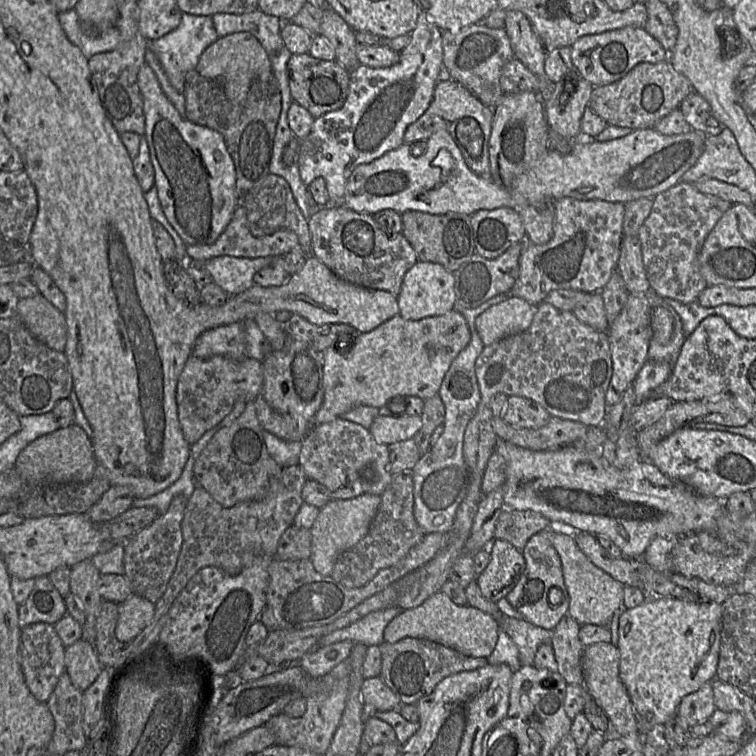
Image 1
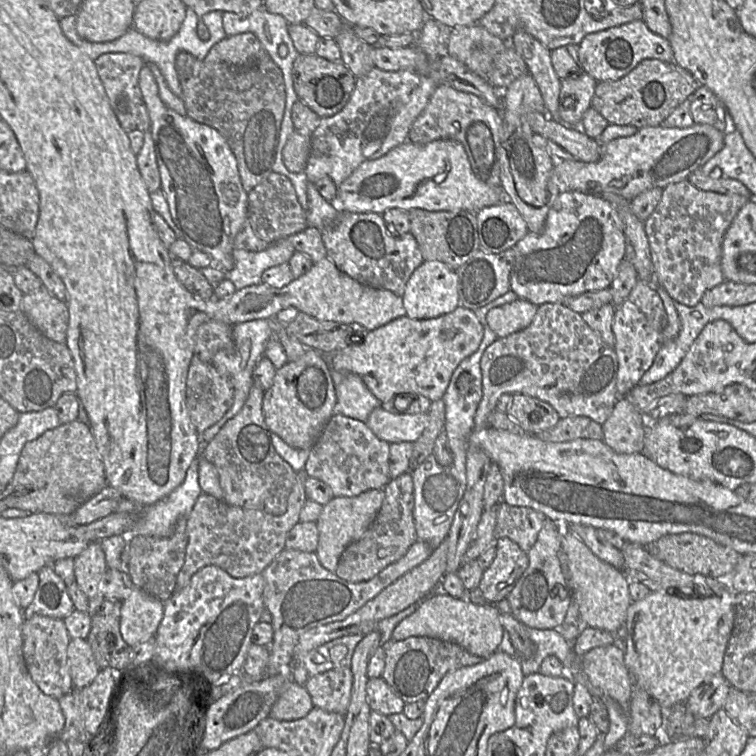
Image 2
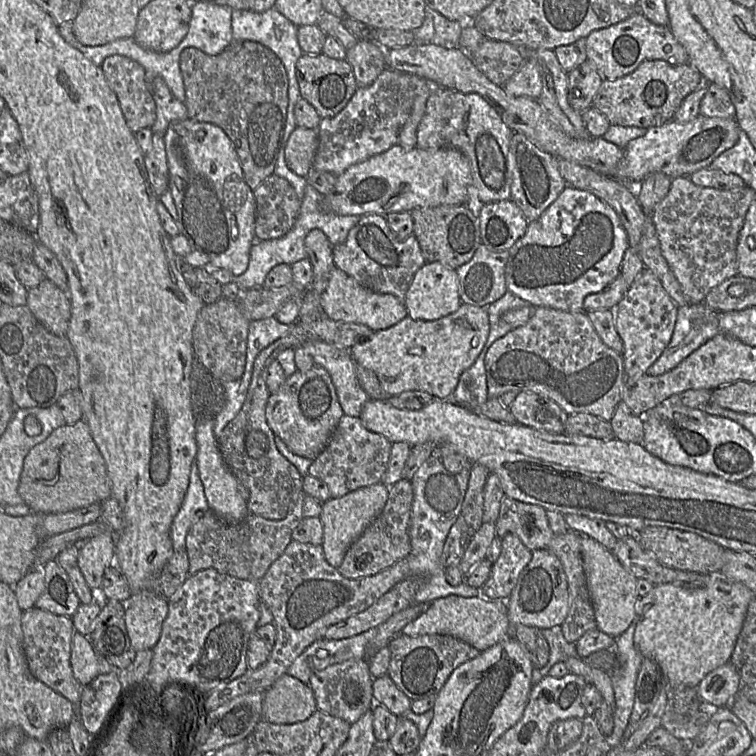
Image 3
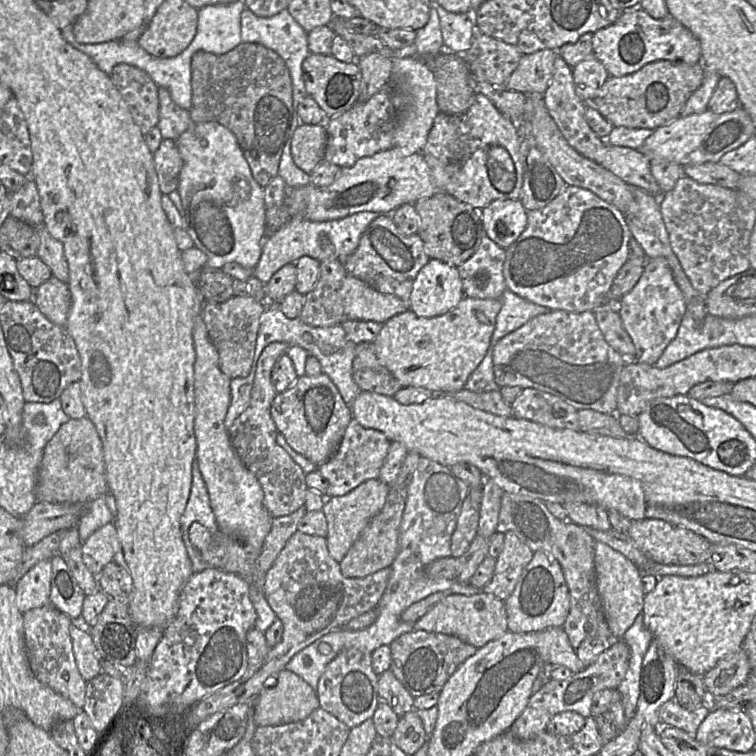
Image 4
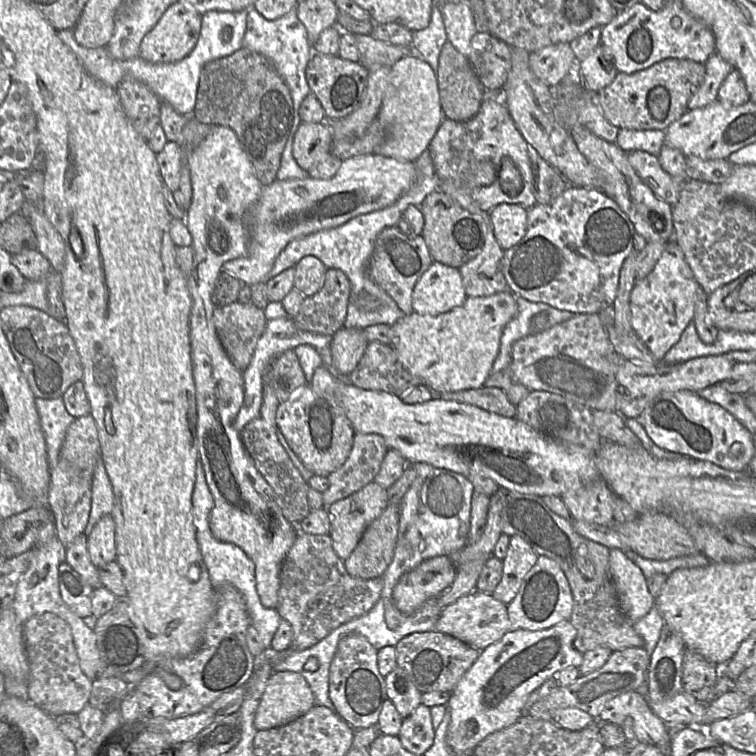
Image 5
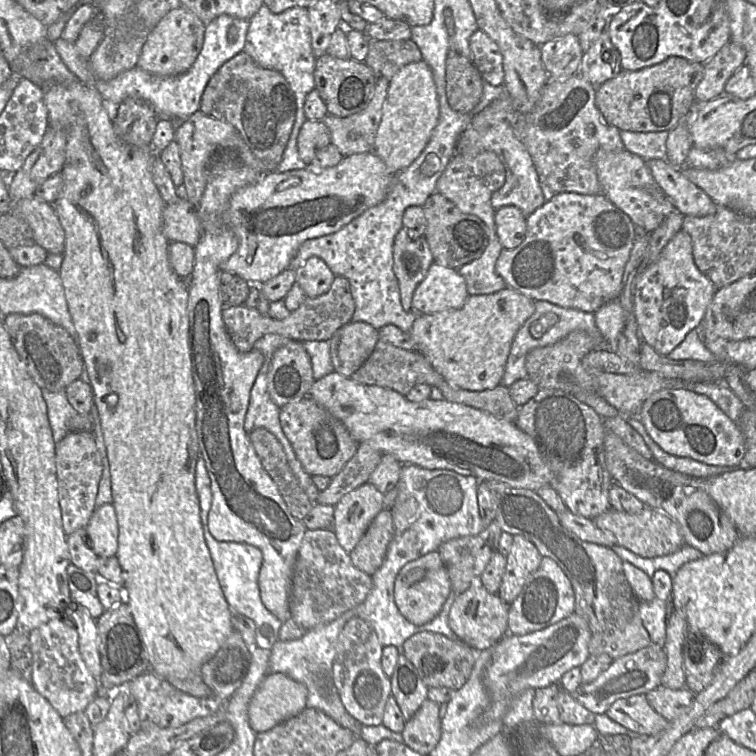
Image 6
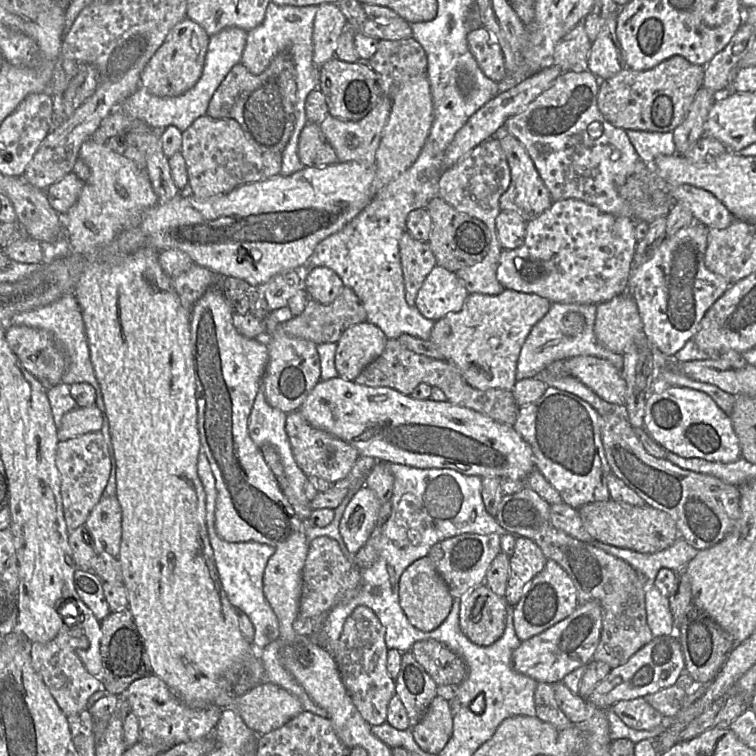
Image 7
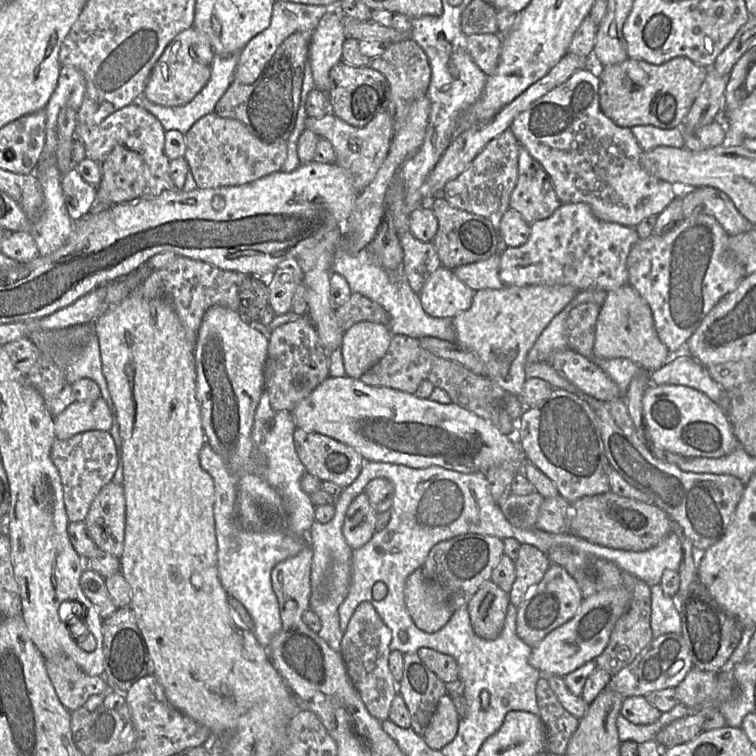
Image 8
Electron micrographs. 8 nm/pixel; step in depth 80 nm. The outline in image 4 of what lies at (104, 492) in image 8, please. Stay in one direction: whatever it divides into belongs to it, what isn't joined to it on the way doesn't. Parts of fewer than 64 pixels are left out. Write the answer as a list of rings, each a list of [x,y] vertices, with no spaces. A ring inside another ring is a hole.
[[[114,522],[97,529],[81,543],[82,560],[95,578],[103,567],[114,561],[117,551],[117,530]]]

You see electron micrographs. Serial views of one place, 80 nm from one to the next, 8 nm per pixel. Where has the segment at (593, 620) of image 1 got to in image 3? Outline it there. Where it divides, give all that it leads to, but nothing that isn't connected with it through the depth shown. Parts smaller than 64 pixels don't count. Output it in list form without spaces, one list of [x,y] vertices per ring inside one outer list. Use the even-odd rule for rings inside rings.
[[[588,536],[581,537],[581,554],[597,628],[616,639],[635,618],[635,605],[639,599],[636,590],[637,578],[621,565],[610,550]]]

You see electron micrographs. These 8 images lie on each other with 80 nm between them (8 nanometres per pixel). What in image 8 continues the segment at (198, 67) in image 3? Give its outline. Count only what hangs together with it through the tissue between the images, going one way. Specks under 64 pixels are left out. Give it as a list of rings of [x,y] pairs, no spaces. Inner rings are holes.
[[[296,32],[278,47],[259,78],[249,85],[232,81],[217,102],[214,113],[240,121],[256,138],[266,144],[288,141],[300,107],[304,70],[309,59],[313,33]]]

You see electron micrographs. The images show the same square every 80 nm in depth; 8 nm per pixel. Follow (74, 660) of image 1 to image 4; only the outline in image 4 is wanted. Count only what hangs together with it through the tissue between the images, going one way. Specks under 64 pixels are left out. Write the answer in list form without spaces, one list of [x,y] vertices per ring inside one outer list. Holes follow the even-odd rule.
[[[70,626],[75,662],[82,678],[88,682],[101,673],[97,649],[89,632]]]

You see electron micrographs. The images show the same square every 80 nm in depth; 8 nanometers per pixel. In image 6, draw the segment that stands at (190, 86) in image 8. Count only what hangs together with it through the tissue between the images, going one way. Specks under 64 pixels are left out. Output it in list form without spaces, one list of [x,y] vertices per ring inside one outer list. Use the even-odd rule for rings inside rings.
[[[183,6],[171,10],[146,36],[137,67],[163,77],[178,76],[187,72],[201,51],[205,26],[193,12]]]

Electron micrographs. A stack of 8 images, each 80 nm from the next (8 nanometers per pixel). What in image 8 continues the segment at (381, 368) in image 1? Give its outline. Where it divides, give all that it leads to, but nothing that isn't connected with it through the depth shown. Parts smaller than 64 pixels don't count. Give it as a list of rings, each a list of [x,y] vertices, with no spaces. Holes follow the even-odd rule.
[[[504,286],[501,289],[481,289],[474,293],[471,306],[456,315],[453,325],[456,343],[479,356],[486,367],[486,377],[497,383],[508,394],[519,396],[527,376],[525,364],[530,349],[550,321],[561,312],[579,291],[572,286]]]

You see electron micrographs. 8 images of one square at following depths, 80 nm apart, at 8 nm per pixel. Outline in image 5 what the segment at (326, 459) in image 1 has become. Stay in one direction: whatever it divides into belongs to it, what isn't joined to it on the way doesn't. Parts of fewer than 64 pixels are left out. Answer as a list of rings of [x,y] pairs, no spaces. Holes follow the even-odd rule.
[[[355,432],[348,458],[341,467],[327,476],[329,487],[322,493],[323,507],[329,507],[334,502],[351,495],[366,484],[374,481],[388,450],[389,448],[382,436],[374,433],[363,434]]]

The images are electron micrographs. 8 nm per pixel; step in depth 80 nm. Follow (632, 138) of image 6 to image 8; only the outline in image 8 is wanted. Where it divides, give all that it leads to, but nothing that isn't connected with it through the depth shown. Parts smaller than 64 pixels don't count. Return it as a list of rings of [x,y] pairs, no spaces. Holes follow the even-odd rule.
[[[638,125],[631,127],[630,130],[644,152],[660,146],[684,148],[681,127],[661,129],[650,125]]]

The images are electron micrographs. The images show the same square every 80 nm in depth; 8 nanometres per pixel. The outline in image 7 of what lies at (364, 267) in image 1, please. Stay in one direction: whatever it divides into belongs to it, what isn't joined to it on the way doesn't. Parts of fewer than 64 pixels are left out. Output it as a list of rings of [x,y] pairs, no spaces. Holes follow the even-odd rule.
[[[407,230],[399,240],[399,253],[405,300],[412,306],[426,276],[435,267],[436,259],[428,242],[414,239]]]

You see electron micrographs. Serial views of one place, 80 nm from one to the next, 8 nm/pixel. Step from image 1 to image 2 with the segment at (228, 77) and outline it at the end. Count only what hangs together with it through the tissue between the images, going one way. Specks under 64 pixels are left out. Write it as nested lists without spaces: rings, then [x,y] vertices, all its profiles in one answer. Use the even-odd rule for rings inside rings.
[[[251,32],[227,36],[217,42],[203,59],[208,63],[227,62],[247,65],[266,53],[258,38]]]

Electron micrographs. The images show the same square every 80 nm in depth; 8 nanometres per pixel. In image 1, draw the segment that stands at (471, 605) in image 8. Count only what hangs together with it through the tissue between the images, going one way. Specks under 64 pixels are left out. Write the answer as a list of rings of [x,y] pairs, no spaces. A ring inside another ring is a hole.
[[[440,590],[421,605],[406,609],[393,618],[384,629],[383,638],[388,643],[405,637],[428,639],[467,656],[488,658],[495,648],[499,630],[498,622],[491,615],[470,605],[458,606]]]

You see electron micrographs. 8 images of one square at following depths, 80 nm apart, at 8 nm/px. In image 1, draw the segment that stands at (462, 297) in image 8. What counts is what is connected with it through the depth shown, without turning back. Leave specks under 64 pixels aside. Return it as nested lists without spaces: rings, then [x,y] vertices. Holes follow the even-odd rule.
[[[417,261],[405,274],[397,300],[399,315],[405,320],[415,321],[426,317],[444,315],[455,308],[454,274],[439,264]]]

